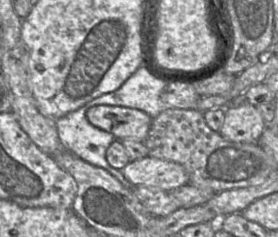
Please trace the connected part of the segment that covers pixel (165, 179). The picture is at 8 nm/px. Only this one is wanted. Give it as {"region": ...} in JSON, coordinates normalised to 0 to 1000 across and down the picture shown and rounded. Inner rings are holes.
{"region":[[[536,654],[468,679],[435,726],[486,785],[514,781],[590,806],[676,772],[676,730],[651,692]]]}

